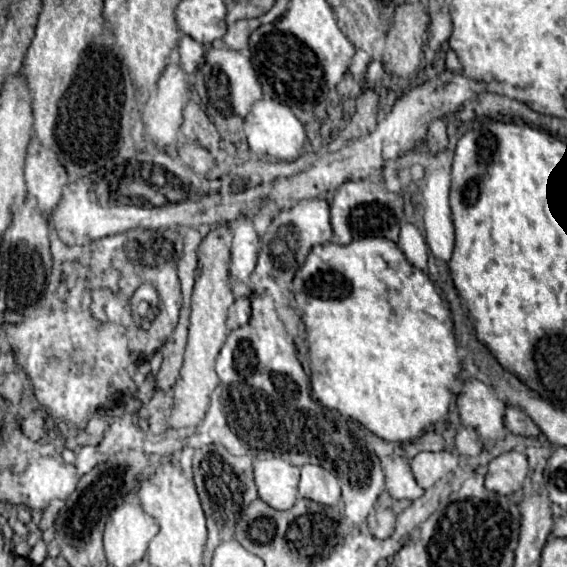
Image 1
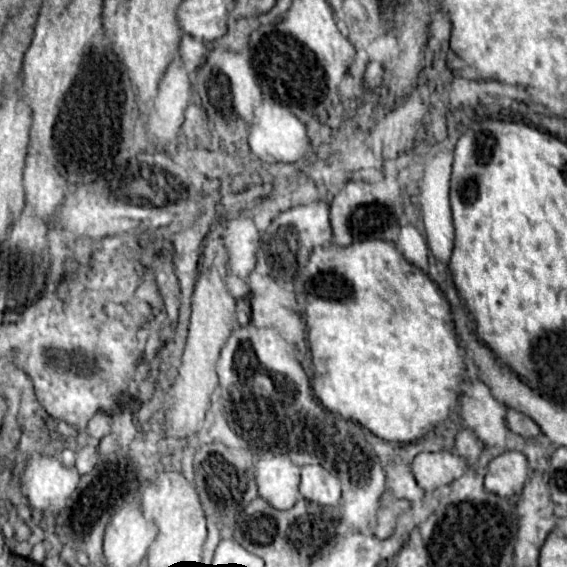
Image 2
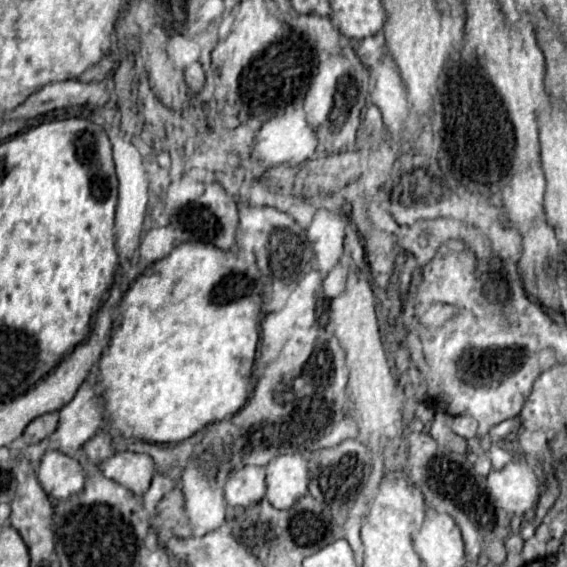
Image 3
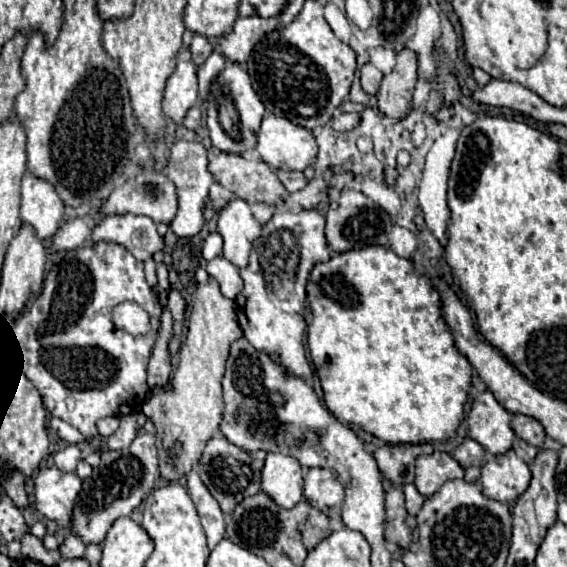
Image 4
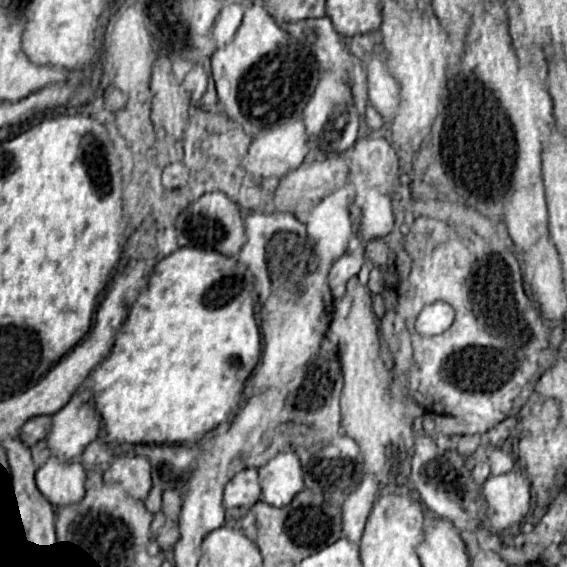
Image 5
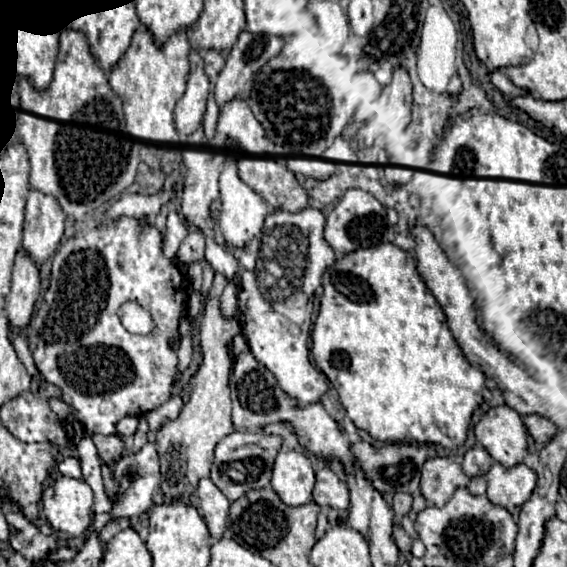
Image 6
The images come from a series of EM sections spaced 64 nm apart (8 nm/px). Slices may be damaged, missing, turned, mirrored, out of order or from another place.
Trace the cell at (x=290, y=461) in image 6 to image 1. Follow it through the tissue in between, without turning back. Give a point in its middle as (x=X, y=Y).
(x=276, y=480)

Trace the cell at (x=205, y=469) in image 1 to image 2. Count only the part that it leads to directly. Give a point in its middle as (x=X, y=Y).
(x=226, y=481)

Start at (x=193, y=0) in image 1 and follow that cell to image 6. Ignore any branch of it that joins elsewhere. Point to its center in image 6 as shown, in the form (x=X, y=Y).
(x=222, y=21)

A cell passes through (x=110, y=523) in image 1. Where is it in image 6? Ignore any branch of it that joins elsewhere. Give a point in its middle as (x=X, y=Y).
(x=126, y=562)

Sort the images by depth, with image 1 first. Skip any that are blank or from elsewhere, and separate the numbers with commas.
1, 2, 3, 4, 5, 6

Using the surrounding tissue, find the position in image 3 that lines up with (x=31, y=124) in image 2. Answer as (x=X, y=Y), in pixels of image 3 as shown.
(x=535, y=124)

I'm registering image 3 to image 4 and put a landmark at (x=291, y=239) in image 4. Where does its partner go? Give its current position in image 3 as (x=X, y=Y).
(x=275, y=239)

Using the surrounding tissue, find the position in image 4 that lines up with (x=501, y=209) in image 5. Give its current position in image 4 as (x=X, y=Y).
(x=65, y=209)

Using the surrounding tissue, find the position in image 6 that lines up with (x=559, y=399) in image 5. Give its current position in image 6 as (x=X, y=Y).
(x=12, y=399)

